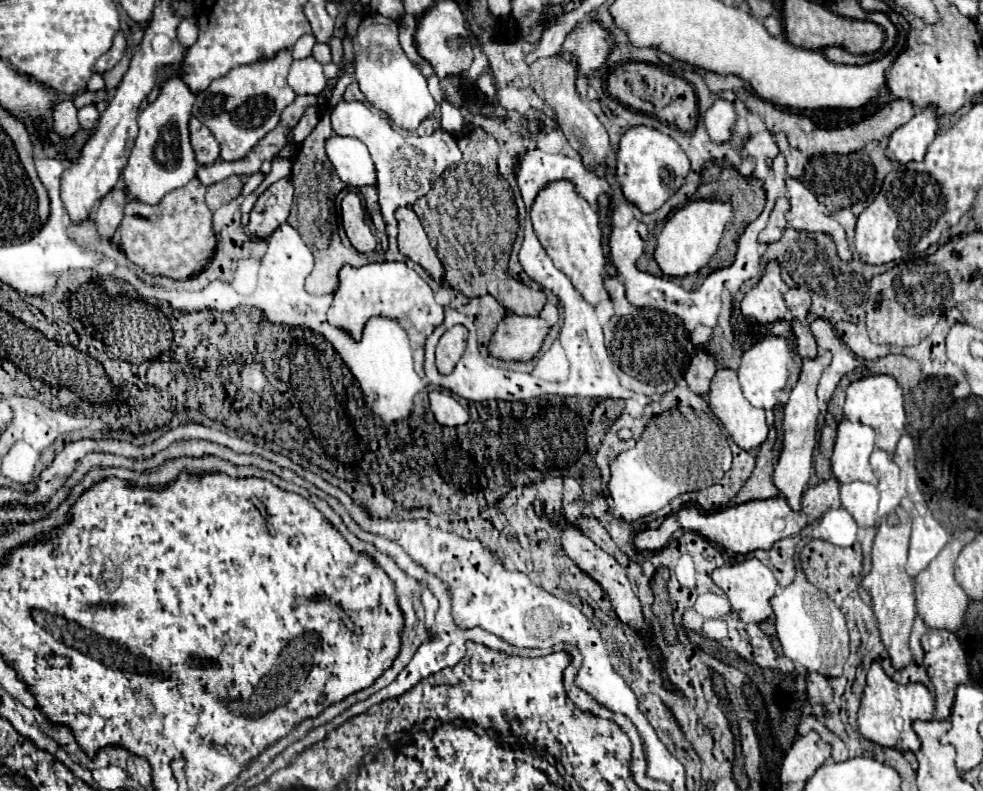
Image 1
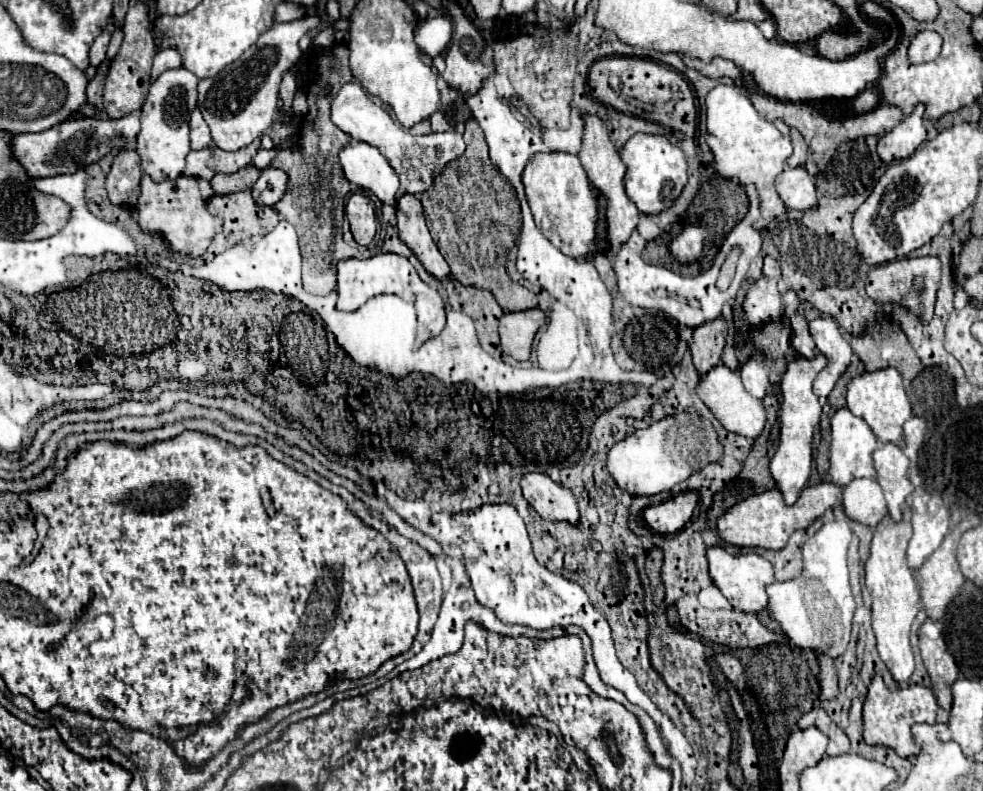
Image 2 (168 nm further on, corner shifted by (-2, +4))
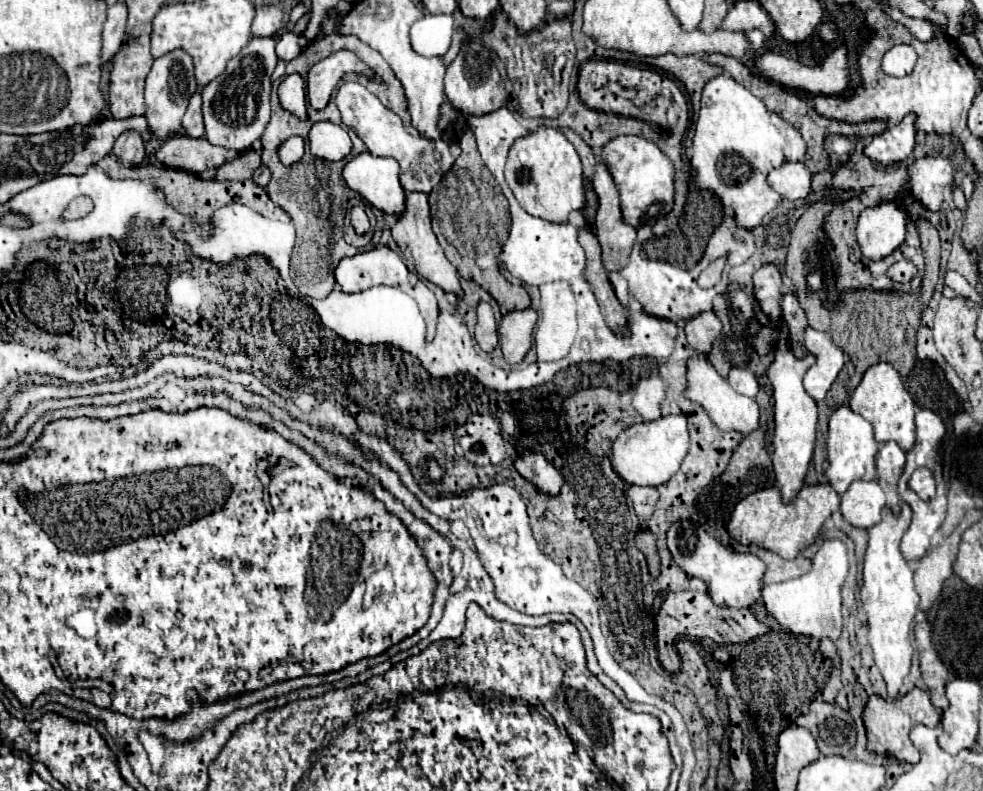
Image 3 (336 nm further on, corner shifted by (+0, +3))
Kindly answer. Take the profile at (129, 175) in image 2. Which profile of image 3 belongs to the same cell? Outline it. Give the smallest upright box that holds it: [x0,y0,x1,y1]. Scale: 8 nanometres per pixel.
[112,132,146,168]

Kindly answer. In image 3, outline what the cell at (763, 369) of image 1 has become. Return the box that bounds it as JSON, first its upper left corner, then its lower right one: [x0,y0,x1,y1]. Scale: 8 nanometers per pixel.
[728,368,758,398]

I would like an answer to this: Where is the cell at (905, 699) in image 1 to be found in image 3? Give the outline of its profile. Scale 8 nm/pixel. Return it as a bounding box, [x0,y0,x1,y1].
[864,688,940,764]

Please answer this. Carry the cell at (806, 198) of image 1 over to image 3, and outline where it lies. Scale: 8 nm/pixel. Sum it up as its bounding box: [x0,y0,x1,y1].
[768,162,812,200]

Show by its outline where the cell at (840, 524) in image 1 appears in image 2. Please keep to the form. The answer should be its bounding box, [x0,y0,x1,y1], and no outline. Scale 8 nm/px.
[766,515,854,657]

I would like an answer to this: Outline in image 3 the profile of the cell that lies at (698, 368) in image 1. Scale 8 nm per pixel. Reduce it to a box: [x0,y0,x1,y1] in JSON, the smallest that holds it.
[684,312,722,356]

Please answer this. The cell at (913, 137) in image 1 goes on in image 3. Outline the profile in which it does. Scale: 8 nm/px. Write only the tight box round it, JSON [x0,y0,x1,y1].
[864,114,916,166]

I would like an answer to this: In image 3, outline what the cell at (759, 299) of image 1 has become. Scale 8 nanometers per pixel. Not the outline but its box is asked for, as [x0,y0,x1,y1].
[754,264,782,322]

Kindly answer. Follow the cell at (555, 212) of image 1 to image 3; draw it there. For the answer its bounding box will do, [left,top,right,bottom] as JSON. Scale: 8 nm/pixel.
[506,128,586,224]

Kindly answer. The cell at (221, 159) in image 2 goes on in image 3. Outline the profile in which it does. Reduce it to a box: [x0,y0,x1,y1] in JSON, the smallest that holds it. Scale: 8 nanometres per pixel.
[154,136,226,174]

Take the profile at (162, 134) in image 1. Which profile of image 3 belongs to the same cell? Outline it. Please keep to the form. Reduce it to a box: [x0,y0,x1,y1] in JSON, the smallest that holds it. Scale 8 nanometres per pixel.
[144,50,198,146]

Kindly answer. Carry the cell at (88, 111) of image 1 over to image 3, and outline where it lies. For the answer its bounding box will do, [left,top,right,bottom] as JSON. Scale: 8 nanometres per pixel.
[102,4,126,62]

